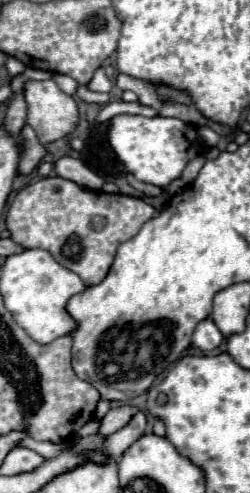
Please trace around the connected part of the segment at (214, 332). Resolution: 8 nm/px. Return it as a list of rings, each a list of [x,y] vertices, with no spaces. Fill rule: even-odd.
[[[206,318],[204,322],[200,322],[200,324],[196,326],[190,344],[192,344],[194,348],[198,348],[198,350],[214,350],[214,348],[220,346],[222,338],[224,338],[224,336],[222,336],[222,332],[216,328],[216,324],[214,324],[210,318]]]

